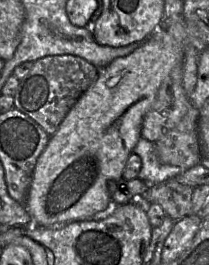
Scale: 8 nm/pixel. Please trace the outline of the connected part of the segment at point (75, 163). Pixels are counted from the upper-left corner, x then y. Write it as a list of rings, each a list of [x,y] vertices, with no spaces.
[[[159,26],[134,52],[99,69],[94,84],[70,109],[37,160],[25,204],[34,225],[61,227],[72,222],[92,220],[98,213],[114,206],[108,183],[118,183],[123,179],[127,159],[141,138],[144,117],[155,102],[162,82],[177,64],[184,61],[184,56],[183,42],[177,42]]]

